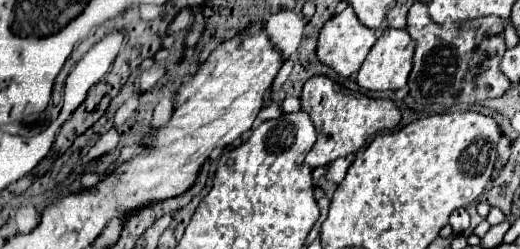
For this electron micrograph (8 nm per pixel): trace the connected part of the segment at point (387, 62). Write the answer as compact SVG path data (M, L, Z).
M386 28L358 70L358 84L374 92L404 88L412 72L414 48L416 42L406 30Z

